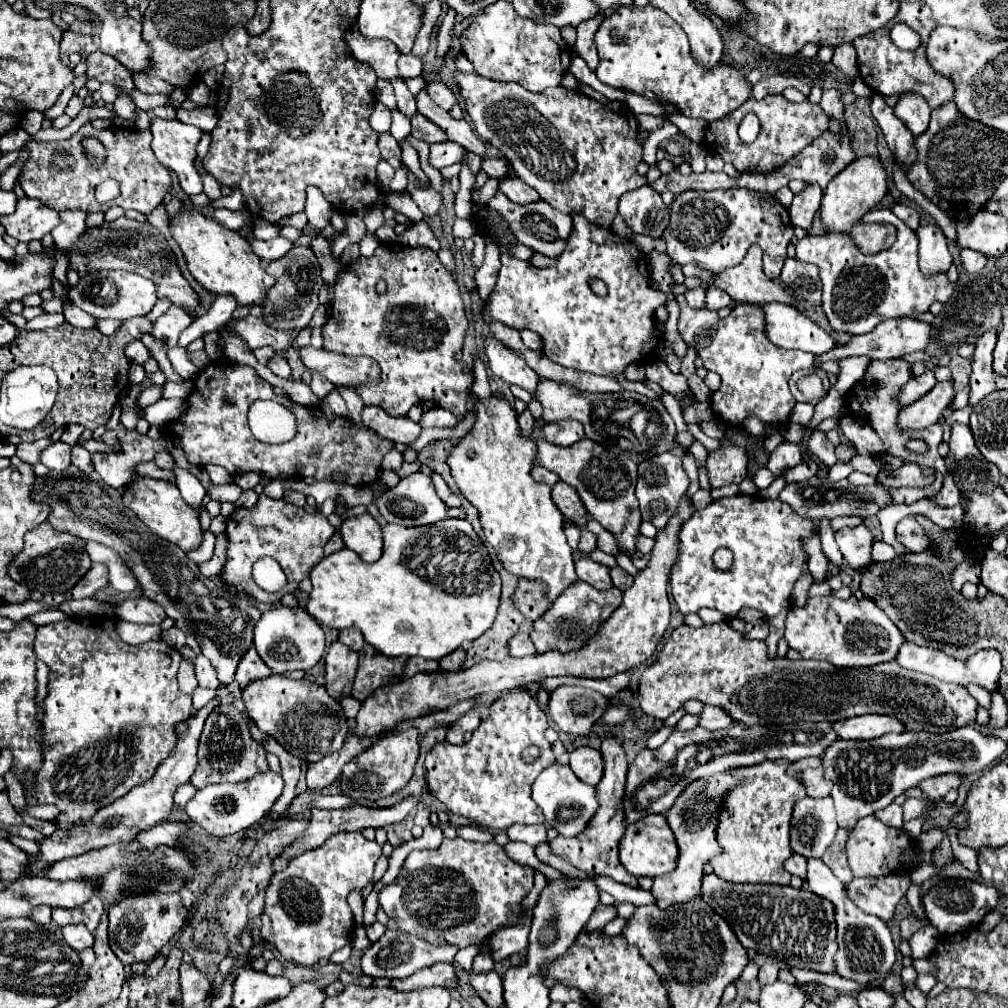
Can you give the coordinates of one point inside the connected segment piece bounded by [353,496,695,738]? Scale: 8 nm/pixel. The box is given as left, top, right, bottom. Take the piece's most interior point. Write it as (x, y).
(629, 637)

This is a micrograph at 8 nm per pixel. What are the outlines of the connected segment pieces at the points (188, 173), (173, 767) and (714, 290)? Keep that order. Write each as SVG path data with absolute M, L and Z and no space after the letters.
M153 118L149 130L153 132L151 146L157 160L177 174L179 186L185 194L201 194L203 182L193 162L197 156L195 146L203 132L197 126L187 126L179 120L161 118Z
M213 698L199 712L195 712L187 720L183 720L187 730L177 734L177 746L173 748L173 754L169 758L165 758L165 762L161 762L161 766L157 766L157 770L149 782L135 786L133 790L129 790L129 794L125 794L125 798L117 798L117 802L113 802L109 806L101 806L101 810L89 822L81 822L81 826L65 826L65 830L59 828L51 836L43 838L39 842L39 854L31 856L25 876L39 876L43 872L43 868L47 868L49 864L63 860L63 858L79 856L93 848L103 848L107 844L117 844L117 842L129 842L131 838L135 838L137 832L147 830L151 826L155 826L157 822L167 820L167 816L173 808L175 788L189 782L191 774L197 768L197 742L199 742L207 716L211 714L211 710L217 704L219 704L219 698Z
M709 286L707 288L707 296L705 296L705 308L709 310L719 310L731 304L729 294L725 294L725 290L717 288L717 286Z

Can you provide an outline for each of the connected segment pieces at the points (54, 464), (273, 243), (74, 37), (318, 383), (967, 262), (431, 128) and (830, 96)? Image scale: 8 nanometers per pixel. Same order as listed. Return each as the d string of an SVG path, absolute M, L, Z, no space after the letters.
M55 442L51 444L43 454L41 454L41 464L45 464L53 472L61 472L71 464L71 446L65 442Z
M247 236L247 242L251 244L253 252L255 252L259 258L267 260L267 262L283 258L283 256L287 254L287 250L293 248L293 244L291 244L287 238L281 238L281 236L273 238L273 240L267 240L267 242L265 242L265 240L257 240L255 236Z
M63 32L63 40L61 40L61 54L69 56L69 54L80 53L85 60L91 52L95 52L100 45L100 40L95 35L77 34L77 32Z
M313 374L313 382L311 382L311 390L313 394L317 394L319 398L323 398L327 392L331 392L335 386L327 380L327 378L321 378L321 374Z
M963 248L959 256L961 256L963 270L965 270L967 274L975 274L975 272L979 272L979 270L987 264L987 258L985 258L985 256L981 256L979 252L973 252L973 250L969 250L969 248Z
M419 112L411 118L411 126L413 126L411 128L411 136L413 138L419 138L419 140L447 140L445 132L439 126L435 126L433 122L429 122Z
M823 90L823 98L819 102L819 106L825 110L825 114L831 114L835 118L843 120L843 100L841 100L843 92L839 90Z

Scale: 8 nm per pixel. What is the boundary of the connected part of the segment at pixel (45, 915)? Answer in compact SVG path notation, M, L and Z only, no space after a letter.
M37 906L31 916L29 916L33 922L41 924L41 926L49 926L51 924L51 906Z

